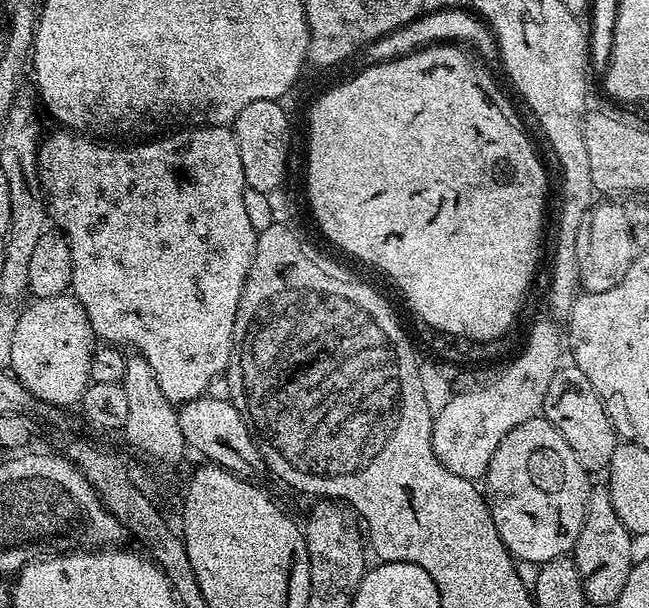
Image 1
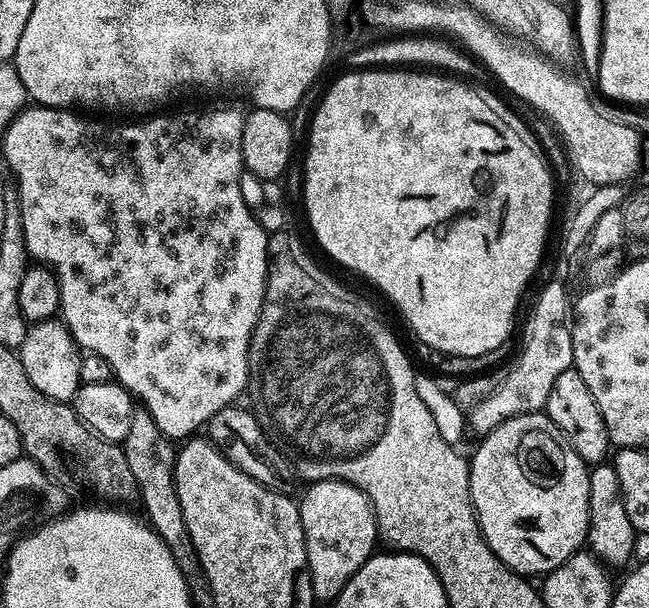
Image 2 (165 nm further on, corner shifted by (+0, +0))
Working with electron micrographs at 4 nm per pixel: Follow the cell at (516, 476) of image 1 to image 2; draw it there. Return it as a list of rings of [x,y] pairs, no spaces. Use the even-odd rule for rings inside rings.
[[[543,411],[528,412],[524,416],[511,416],[506,422],[498,425],[493,432],[487,433],[484,440],[476,448],[476,453],[470,456],[470,467],[468,477],[470,478],[470,494],[472,495],[472,506],[476,509],[476,520],[480,523],[480,533],[484,535],[484,540],[494,550],[498,559],[511,568],[512,571],[520,573],[525,578],[543,577],[549,572],[553,572],[566,558],[570,558],[575,552],[581,551],[585,547],[588,538],[588,511],[590,510],[590,478],[588,477],[590,468],[582,458],[578,458],[576,451],[570,446],[568,439],[554,426],[554,422]]]

